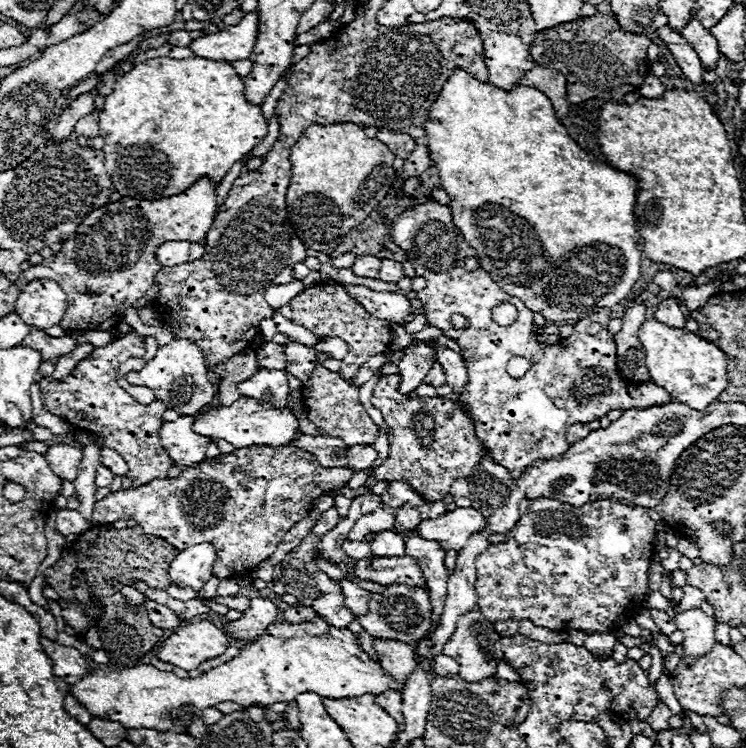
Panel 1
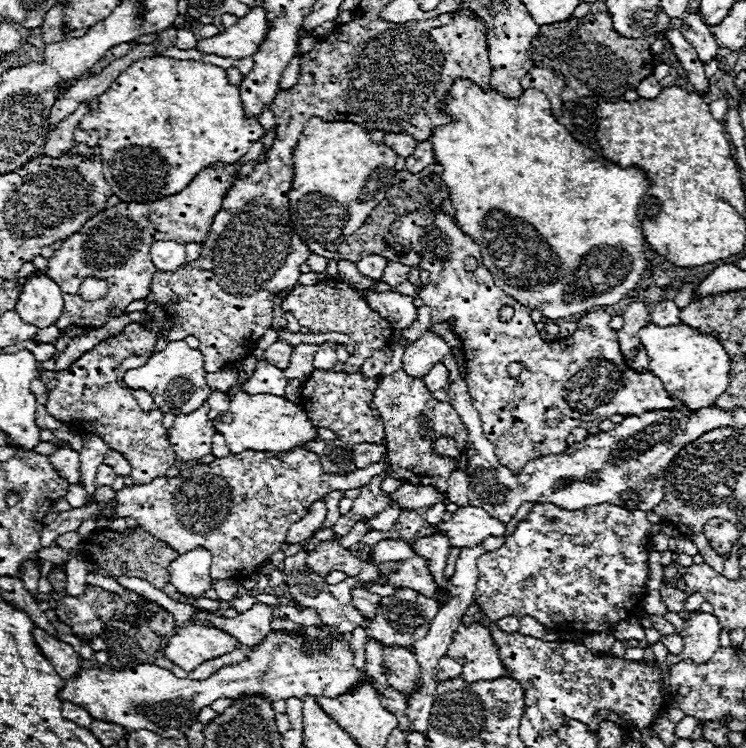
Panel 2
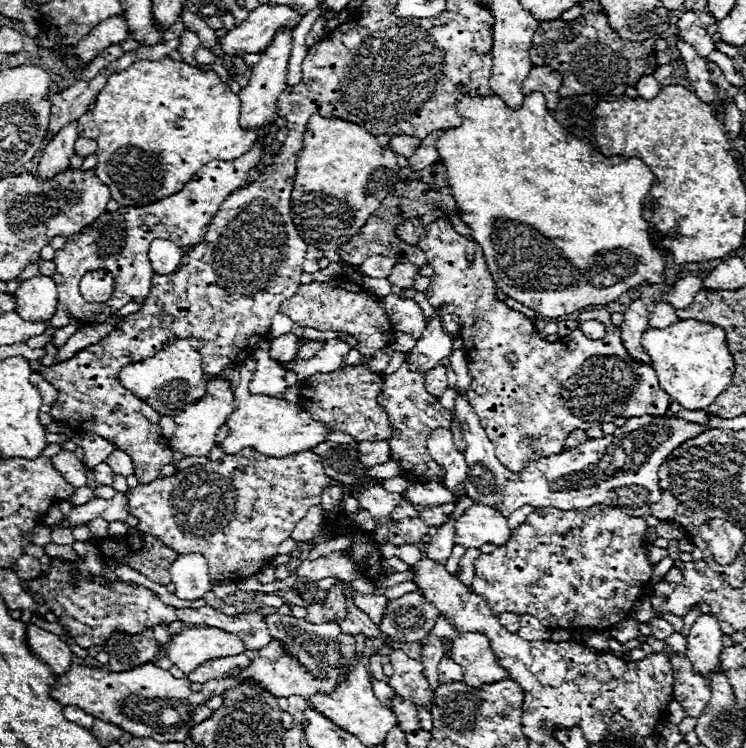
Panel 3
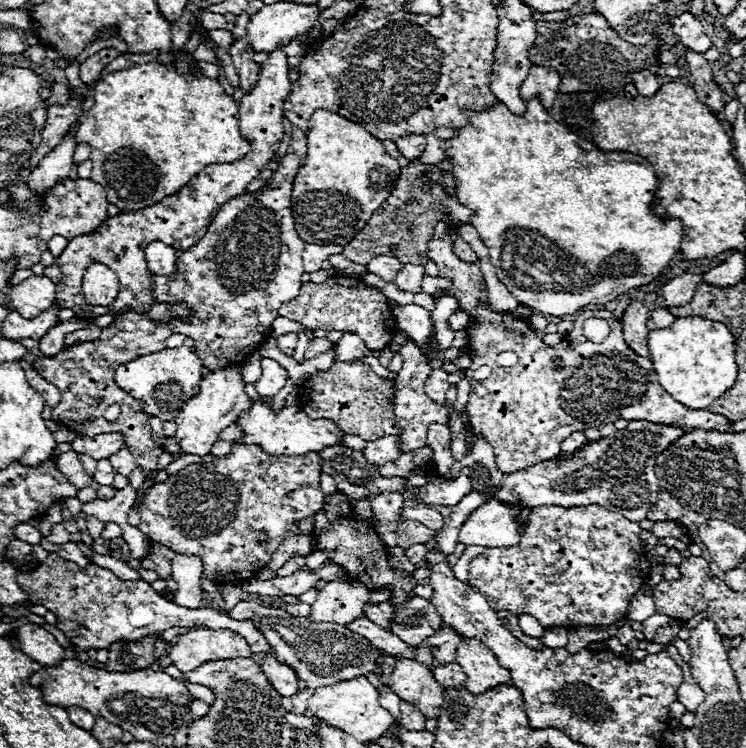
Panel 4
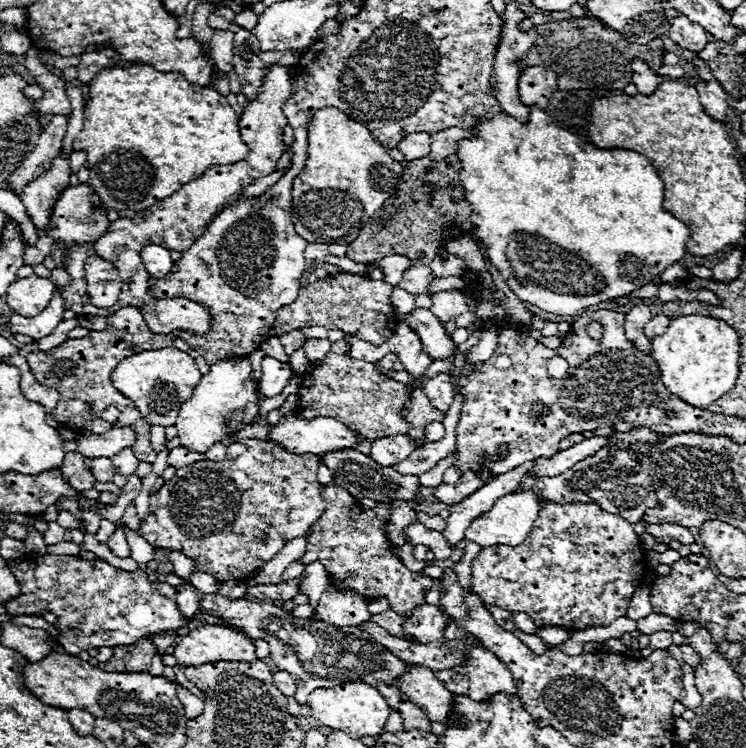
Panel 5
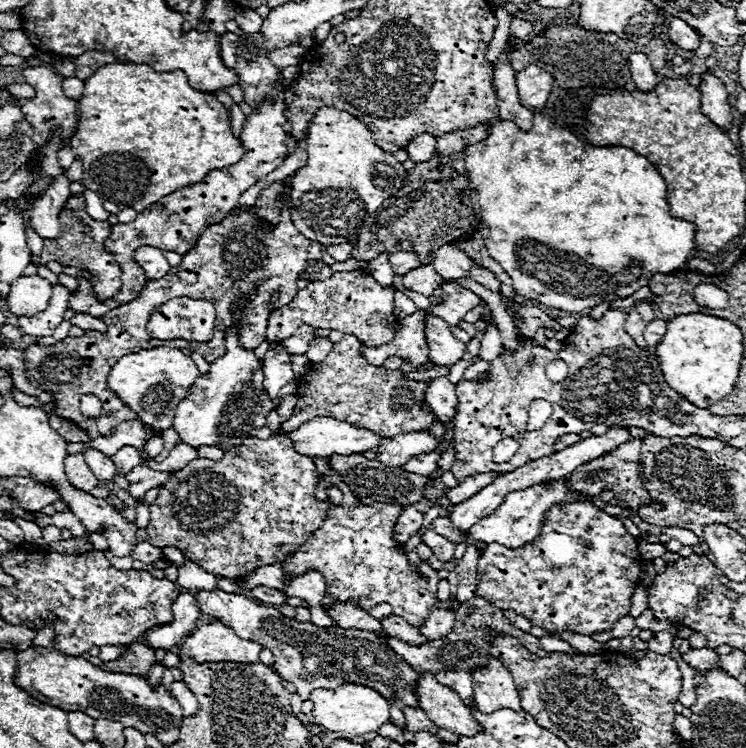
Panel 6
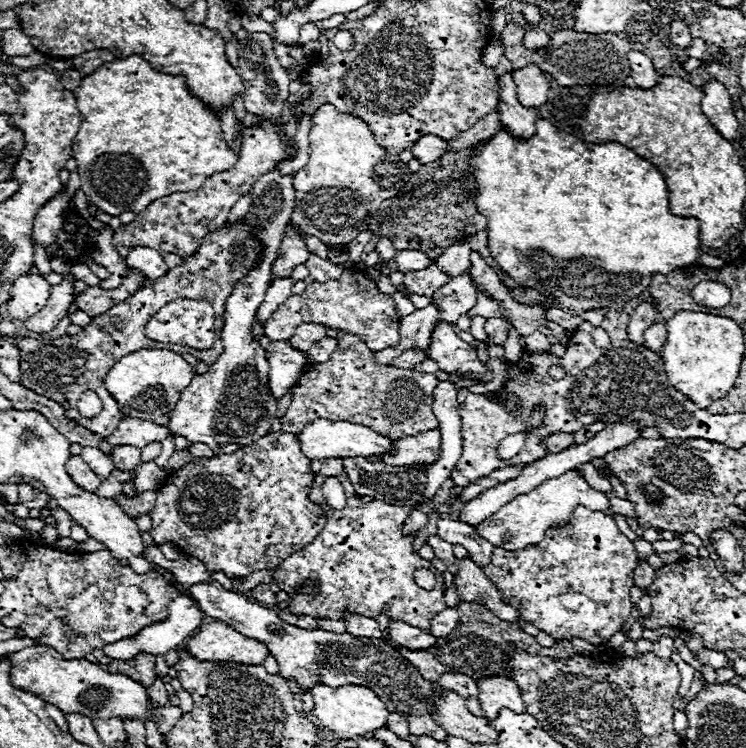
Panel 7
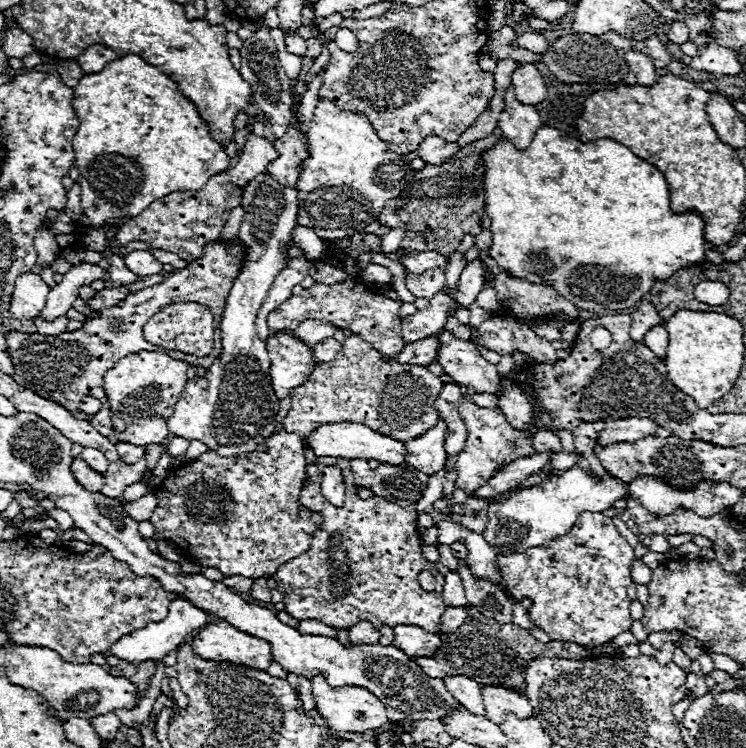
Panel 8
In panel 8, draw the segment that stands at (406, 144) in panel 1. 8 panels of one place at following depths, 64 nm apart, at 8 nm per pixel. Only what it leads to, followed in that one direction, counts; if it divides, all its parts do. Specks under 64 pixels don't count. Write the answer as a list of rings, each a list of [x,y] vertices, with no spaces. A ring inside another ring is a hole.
[[[428,136],[418,144],[416,152],[418,152],[418,158],[422,158],[426,164],[446,162],[446,158],[450,158],[450,154],[458,152],[458,144],[450,144],[438,136]]]

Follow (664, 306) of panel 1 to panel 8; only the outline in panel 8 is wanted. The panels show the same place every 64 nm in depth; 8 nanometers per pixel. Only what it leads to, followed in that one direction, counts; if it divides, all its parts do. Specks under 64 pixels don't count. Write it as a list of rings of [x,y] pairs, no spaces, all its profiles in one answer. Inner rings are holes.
[[[658,324],[650,332],[646,332],[644,346],[648,346],[654,354],[658,354],[658,358],[664,358],[666,346],[668,346],[668,332],[666,332],[666,328],[662,324]]]

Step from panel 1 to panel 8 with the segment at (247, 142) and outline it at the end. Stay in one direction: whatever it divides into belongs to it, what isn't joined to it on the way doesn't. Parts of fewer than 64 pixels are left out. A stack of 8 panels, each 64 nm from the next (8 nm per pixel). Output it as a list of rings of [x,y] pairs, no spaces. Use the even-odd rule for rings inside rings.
[[[136,54],[118,58],[96,74],[82,76],[74,86],[72,106],[80,120],[72,142],[74,164],[80,172],[82,210],[92,226],[100,226],[110,218],[134,218],[154,200],[172,192],[200,190],[210,176],[230,166],[230,156],[224,146],[212,138],[196,106],[178,90],[178,82],[146,64]]]

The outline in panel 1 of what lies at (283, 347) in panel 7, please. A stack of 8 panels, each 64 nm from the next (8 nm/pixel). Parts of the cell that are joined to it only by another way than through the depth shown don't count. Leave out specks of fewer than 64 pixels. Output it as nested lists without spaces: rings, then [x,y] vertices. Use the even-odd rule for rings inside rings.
[[[258,370],[252,378],[238,384],[238,392],[260,402],[268,402],[274,408],[286,408],[290,398],[290,386],[284,370]]]

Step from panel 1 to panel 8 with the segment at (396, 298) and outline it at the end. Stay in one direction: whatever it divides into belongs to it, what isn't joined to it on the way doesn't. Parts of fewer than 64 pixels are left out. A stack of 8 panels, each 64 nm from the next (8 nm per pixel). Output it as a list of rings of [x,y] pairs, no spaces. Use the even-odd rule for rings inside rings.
[[[448,330],[440,334],[438,364],[458,384],[466,384],[478,392],[490,394],[500,394],[502,390],[502,380],[496,372],[496,366],[484,360],[474,344],[458,340]]]

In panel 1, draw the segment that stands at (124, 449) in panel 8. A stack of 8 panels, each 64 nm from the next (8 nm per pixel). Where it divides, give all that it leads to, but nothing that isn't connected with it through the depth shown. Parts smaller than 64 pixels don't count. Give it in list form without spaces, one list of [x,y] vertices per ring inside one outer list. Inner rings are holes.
[[[102,446],[102,448],[100,448],[100,454],[102,454],[102,456],[100,456],[100,464],[102,464],[102,466],[114,470],[116,476],[124,476],[124,474],[126,474],[128,464],[126,464],[126,460],[124,460],[116,450]]]

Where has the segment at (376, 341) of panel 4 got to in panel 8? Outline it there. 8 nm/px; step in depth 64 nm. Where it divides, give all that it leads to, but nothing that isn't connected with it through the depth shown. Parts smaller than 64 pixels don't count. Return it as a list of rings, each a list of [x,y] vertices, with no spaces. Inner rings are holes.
[[[348,276],[346,280],[336,284],[314,284],[306,288],[302,296],[290,296],[286,302],[282,302],[276,310],[268,314],[268,328],[274,334],[278,330],[296,330],[298,324],[304,320],[328,320],[336,328],[350,330],[362,336],[380,354],[390,354],[394,358],[398,352],[404,350],[400,334],[402,318],[398,316],[398,308],[400,304],[396,300],[378,294],[360,278]]]

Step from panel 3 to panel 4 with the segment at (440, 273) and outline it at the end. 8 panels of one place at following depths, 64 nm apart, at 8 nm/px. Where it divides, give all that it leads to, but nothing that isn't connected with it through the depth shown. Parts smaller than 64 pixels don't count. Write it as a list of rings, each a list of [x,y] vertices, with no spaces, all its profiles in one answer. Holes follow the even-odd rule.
[[[438,222],[438,224],[436,224],[436,226],[434,226],[434,236],[432,236],[432,238],[430,238],[430,242],[428,242],[428,258],[430,258],[430,260],[432,260],[432,262],[434,262],[434,264],[436,264],[436,266],[438,266],[438,276],[440,276],[440,278],[450,278],[450,280],[452,280],[452,286],[450,286],[450,288],[448,288],[448,290],[440,290],[440,292],[436,292],[436,294],[432,294],[432,298],[434,298],[434,300],[436,300],[436,298],[440,298],[440,296],[444,296],[444,294],[448,294],[448,296],[454,296],[454,298],[456,298],[456,300],[458,300],[458,306],[460,306],[460,310],[462,310],[462,312],[466,312],[466,314],[468,314],[468,328],[466,328],[466,340],[468,340],[468,344],[466,344],[466,346],[468,346],[468,350],[472,350],[472,352],[474,352],[474,354],[476,354],[476,356],[474,356],[474,360],[472,360],[472,364],[470,364],[470,366],[468,366],[468,372],[466,372],[466,374],[468,374],[468,378],[470,378],[470,386],[472,386],[472,390],[470,390],[470,398],[468,398],[468,404],[466,404],[466,410],[468,410],[468,414],[470,414],[470,424],[472,424],[472,426],[474,426],[474,430],[476,430],[476,432],[482,432],[482,434],[484,434],[484,438],[486,438],[486,440],[488,440],[488,442],[490,442],[490,444],[492,444],[492,446],[494,446],[494,454],[496,454],[496,460],[498,460],[498,468],[500,468],[500,470],[506,470],[506,474],[512,474],[512,472],[518,472],[518,470],[524,470],[524,468],[526,468],[526,466],[532,466],[532,464],[536,464],[536,462],[542,462],[542,460],[550,460],[550,458],[556,458],[556,456],[558,456],[558,454],[560,454],[560,452],[562,452],[562,450],[560,450],[560,444],[562,444],[562,440],[564,440],[564,438],[568,438],[568,436],[570,436],[570,434],[572,434],[572,432],[578,432],[578,430],[582,430],[582,432],[584,432],[584,430],[588,430],[588,428],[600,428],[600,426],[602,426],[602,424],[608,424],[608,422],[616,422],[616,420],[618,420],[618,418],[624,418],[624,420],[634,420],[634,418],[646,418],[646,420],[648,420],[648,422],[666,422],[666,424],[674,424],[674,426],[690,426],[690,428],[700,428],[700,430],[722,430],[722,432],[728,432],[728,430],[730,430],[730,420],[728,420],[728,418],[722,418],[722,414],[714,414],[714,412],[710,412],[710,410],[690,410],[690,408],[686,408],[686,406],[682,406],[682,404],[680,404],[680,402],[676,402],[676,400],[674,400],[674,398],[670,398],[670,394],[666,394],[666,390],[662,390],[662,386],[660,386],[660,384],[658,384],[658,378],[656,378],[656,370],[654,370],[654,366],[652,366],[652,362],[650,362],[650,360],[648,360],[648,358],[638,358],[638,354],[634,354],[634,352],[632,352],[632,350],[630,350],[630,348],[628,348],[628,346],[626,346],[626,342],[624,342],[624,338],[622,338],[622,322],[616,322],[616,320],[614,320],[614,318],[612,318],[612,312],[608,312],[608,310],[584,310],[584,312],[580,312],[580,316],[578,316],[578,320],[576,320],[576,322],[574,322],[574,330],[572,330],[572,332],[570,332],[570,336],[564,336],[564,338],[562,338],[562,342],[560,342],[560,344],[556,344],[556,346],[554,346],[554,348],[552,348],[552,346],[546,346],[546,344],[544,344],[544,342],[542,342],[542,340],[540,340],[540,338],[538,338],[538,336],[536,336],[536,334],[534,334],[534,332],[532,332],[532,328],[530,328],[530,324],[528,324],[528,322],[526,322],[526,320],[524,320],[524,318],[518,318],[518,316],[514,316],[514,314],[512,314],[512,312],[498,312],[498,310],[492,310],[492,308],[490,308],[490,306],[488,306],[488,290],[486,290],[486,280],[484,280],[484,278],[482,278],[482,272],[480,272],[480,264],[478,264],[478,260],[476,260],[476,262],[474,262],[474,264],[468,264],[468,262],[464,262],[464,260],[460,260],[460,258],[458,258],[458,256],[456,256],[456,254],[454,254],[454,244],[452,244],[452,230],[450,230],[450,228],[448,228],[448,226],[446,226],[446,222]],[[588,318],[602,318],[602,320],[606,320],[606,322],[608,322],[608,324],[610,324],[610,334],[608,334],[608,336],[606,336],[606,340],[604,340],[604,342],[602,342],[602,344],[594,344],[594,342],[590,342],[590,340],[588,340],[588,338],[584,338],[584,334],[582,334],[582,324],[584,324],[584,320],[588,320]],[[502,352],[514,352],[514,354],[516,354],[516,356],[518,356],[518,364],[516,364],[516,366],[498,366],[498,364],[496,364],[496,356],[498,356],[498,354],[502,354]],[[556,358],[562,358],[562,362],[564,362],[564,364],[562,364],[562,368],[560,368],[560,370],[556,370],[556,368],[554,368],[554,360],[556,360]],[[480,368],[484,368],[484,370],[488,370],[488,376],[486,376],[486,378],[482,378],[482,380],[478,380],[478,378],[474,378],[474,376],[472,376],[472,370],[480,370]]]

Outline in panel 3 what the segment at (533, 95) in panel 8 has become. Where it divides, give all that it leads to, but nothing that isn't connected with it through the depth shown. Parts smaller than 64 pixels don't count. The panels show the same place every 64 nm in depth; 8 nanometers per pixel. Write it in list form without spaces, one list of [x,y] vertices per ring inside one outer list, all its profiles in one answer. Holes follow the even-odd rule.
[[[534,66],[530,70],[530,74],[526,76],[526,80],[522,82],[522,94],[538,90],[546,96],[548,108],[554,110],[560,102],[560,94],[558,94],[560,86],[562,86],[562,74],[558,74],[556,70],[550,70],[550,68]]]

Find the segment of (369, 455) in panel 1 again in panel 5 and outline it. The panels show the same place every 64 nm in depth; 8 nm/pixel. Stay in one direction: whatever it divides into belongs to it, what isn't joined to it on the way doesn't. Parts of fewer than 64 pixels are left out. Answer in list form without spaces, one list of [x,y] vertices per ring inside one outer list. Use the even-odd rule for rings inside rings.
[[[398,434],[398,436],[388,436],[388,438],[378,438],[370,442],[370,458],[378,462],[380,466],[394,466],[410,454],[410,450],[418,448],[418,444],[410,442],[410,438]]]

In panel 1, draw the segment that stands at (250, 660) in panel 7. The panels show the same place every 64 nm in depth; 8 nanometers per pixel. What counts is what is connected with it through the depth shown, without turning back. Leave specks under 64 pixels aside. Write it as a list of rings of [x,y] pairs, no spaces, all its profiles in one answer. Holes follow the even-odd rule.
[[[200,620],[200,622],[192,622],[190,626],[182,626],[178,628],[170,638],[166,638],[162,642],[162,646],[158,648],[156,658],[164,660],[168,664],[174,664],[182,670],[194,670],[198,664],[202,664],[204,660],[216,658],[218,654],[222,654],[228,646],[228,636],[210,620]]]

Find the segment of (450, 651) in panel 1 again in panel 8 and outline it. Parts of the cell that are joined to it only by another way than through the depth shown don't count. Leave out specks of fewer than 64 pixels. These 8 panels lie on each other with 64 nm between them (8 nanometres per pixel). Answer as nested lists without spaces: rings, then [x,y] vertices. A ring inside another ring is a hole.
[[[482,686],[482,700],[486,708],[486,718],[490,718],[494,724],[504,722],[504,714],[508,712],[514,712],[520,718],[534,716],[526,696],[506,686]]]

